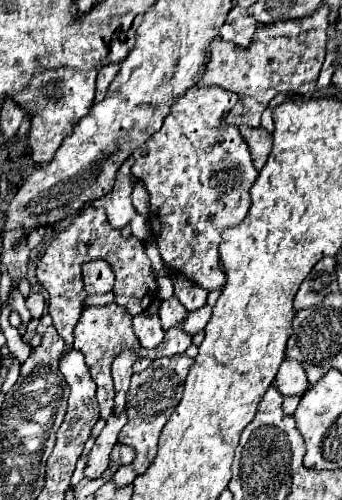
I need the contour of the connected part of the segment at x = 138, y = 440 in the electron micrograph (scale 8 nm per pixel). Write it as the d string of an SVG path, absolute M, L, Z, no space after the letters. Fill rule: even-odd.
M187 355L161 357L161 359L153 359L153 363L145 371L135 373L131 377L131 385L127 391L127 423L119 433L119 443L131 445L135 449L135 459L131 467L135 469L137 475L143 475L145 469L155 459L159 433L183 397L183 383L191 363L193 359L189 359Z

